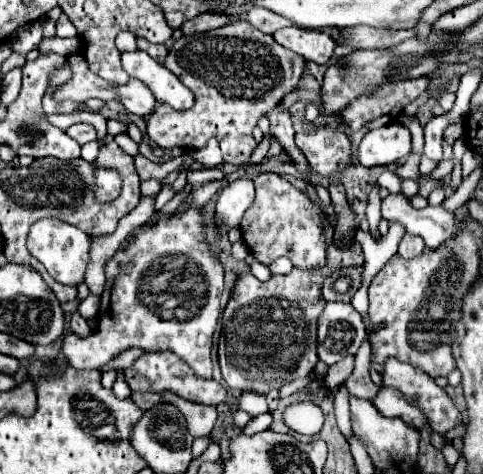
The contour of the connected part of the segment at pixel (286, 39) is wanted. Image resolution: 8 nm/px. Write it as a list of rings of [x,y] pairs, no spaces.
[[[287,27],[277,31],[273,37],[285,49],[291,49],[293,53],[301,55],[305,61],[313,61],[319,65],[325,65],[333,57],[333,51],[337,47],[337,43],[331,41],[331,37],[327,37],[325,33],[307,31],[307,29]]]

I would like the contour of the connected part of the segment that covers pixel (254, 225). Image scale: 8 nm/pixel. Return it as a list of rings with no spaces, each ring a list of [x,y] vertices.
[[[259,173],[255,179],[255,201],[241,221],[243,241],[259,263],[273,263],[279,257],[289,257],[299,269],[319,269],[325,265],[323,223],[325,211],[307,193],[295,189],[277,173]]]

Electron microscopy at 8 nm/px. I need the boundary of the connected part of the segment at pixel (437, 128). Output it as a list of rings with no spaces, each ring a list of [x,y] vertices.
[[[439,115],[433,117],[427,127],[425,127],[425,155],[433,161],[439,163],[443,159],[443,151],[441,151],[441,137],[445,127],[449,125],[449,117],[447,115]]]

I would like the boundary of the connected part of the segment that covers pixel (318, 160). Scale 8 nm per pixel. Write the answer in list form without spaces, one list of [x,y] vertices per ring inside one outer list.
[[[313,127],[309,133],[299,131],[295,133],[295,143],[321,175],[343,171],[351,161],[351,139],[339,129]]]

